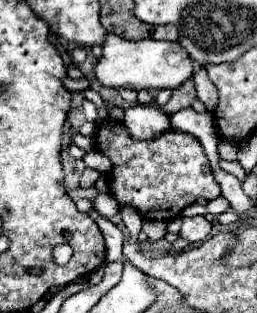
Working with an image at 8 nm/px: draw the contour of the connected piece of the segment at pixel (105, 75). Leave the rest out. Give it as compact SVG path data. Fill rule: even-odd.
M108 35L104 43L104 53L96 63L96 77L108 87L126 87L134 91L154 91L154 89L178 89L188 79L194 77L194 67L190 55L176 41L126 41L116 35Z

